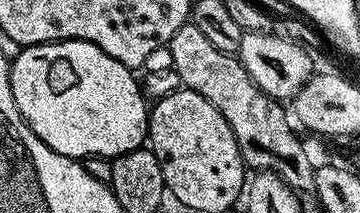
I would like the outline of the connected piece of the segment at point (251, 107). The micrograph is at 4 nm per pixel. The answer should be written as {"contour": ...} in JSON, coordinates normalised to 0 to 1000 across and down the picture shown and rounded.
{"contour":[[[517,103],[497,141],[486,141],[464,216],[481,277],[478,333],[492,338],[494,366],[503,371],[500,390],[542,423],[542,441],[564,441],[564,460],[575,460],[586,498],[597,498],[619,535],[619,554],[631,554],[631,592],[642,592],[658,676],[669,690],[669,746],[694,793],[767,808],[783,845],[814,873],[825,873],[844,826],[850,840],[853,789],[847,808],[847,732],[836,718],[836,657],[814,624],[817,587],[808,577],[794,493],[744,451],[697,366],[697,347],[686,347],[686,329],[656,258],[608,235],[608,216],[586,216],[586,192],[553,141],[553,122],[542,122],[533,103]]]}

